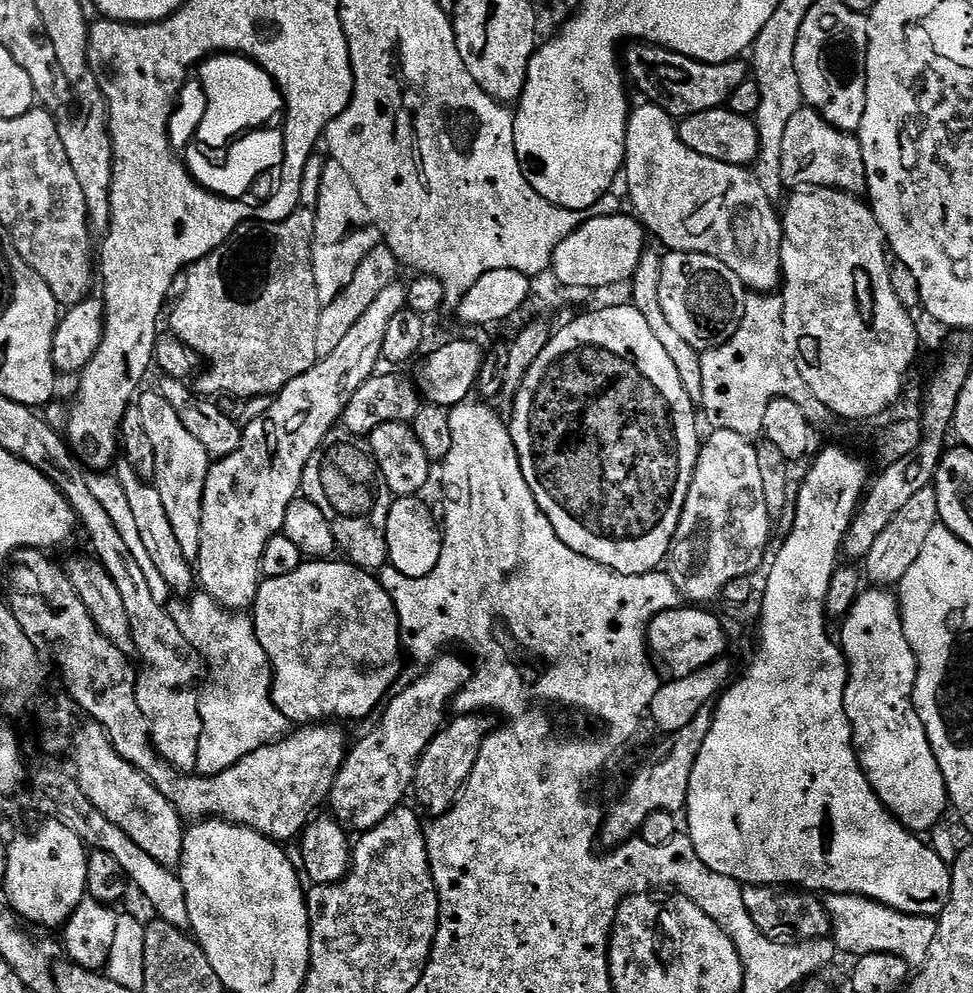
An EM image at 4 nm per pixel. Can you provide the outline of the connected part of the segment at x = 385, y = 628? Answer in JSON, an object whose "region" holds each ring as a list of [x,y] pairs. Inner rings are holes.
{"region":[[[336,558],[302,562],[298,570],[290,574],[267,577],[256,595],[256,632],[272,664],[274,706],[296,726],[335,720],[364,720],[372,711],[375,713],[397,687],[402,645],[396,603],[371,571],[358,568],[351,562],[343,563],[339,564]]]}

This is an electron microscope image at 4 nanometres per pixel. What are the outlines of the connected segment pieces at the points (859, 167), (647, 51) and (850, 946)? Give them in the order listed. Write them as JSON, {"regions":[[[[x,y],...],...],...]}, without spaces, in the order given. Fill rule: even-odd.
{"regions":[[[[807,106],[802,107],[794,118],[790,119],[787,123],[786,134],[783,135],[782,141],[782,182],[784,183],[785,189],[788,190],[811,190],[814,188],[837,188],[839,192],[849,192],[851,196],[863,197],[868,191],[868,183],[866,182],[866,162],[862,162],[862,146],[860,145],[859,139],[851,132],[843,132],[838,130],[834,126],[830,126],[830,122],[826,122],[826,118],[822,118],[816,113],[813,108]]],[[[632,42],[623,49],[622,68],[627,79],[636,83],[641,97],[651,98],[656,105],[673,118],[702,114],[702,110],[725,107],[731,95],[744,80],[749,79],[750,68],[743,59],[721,60],[707,64],[705,60],[691,60],[668,48],[657,48],[643,42]]],[[[834,892],[825,895],[823,901],[824,909],[832,920],[830,938],[836,944],[837,953],[849,952],[852,958],[866,954],[894,954],[901,956],[909,966],[923,965],[930,954],[937,926],[937,921],[931,916],[911,916],[854,894]]]]}

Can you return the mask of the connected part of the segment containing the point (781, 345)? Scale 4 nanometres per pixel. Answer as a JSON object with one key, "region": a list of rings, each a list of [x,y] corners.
{"region":[[[752,294],[748,297],[746,314],[742,326],[730,342],[712,348],[701,355],[702,362],[702,416],[712,423],[713,429],[734,430],[756,438],[764,431],[766,406],[778,398],[790,398],[798,402],[808,415],[808,423],[813,426],[833,423],[829,408],[806,386],[802,370],[798,370],[796,355],[788,345],[784,331],[784,298],[780,294]]]}

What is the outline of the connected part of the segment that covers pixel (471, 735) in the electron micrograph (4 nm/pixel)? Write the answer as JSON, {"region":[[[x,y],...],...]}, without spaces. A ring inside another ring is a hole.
{"region":[[[460,714],[455,718],[457,720],[449,719],[426,746],[412,779],[411,791],[414,796],[416,792],[415,803],[421,809],[424,807],[426,811],[432,812],[433,817],[443,816],[460,799],[474,770],[474,762],[478,762],[482,742],[494,728],[494,724],[488,721],[491,719],[484,714]]]}

